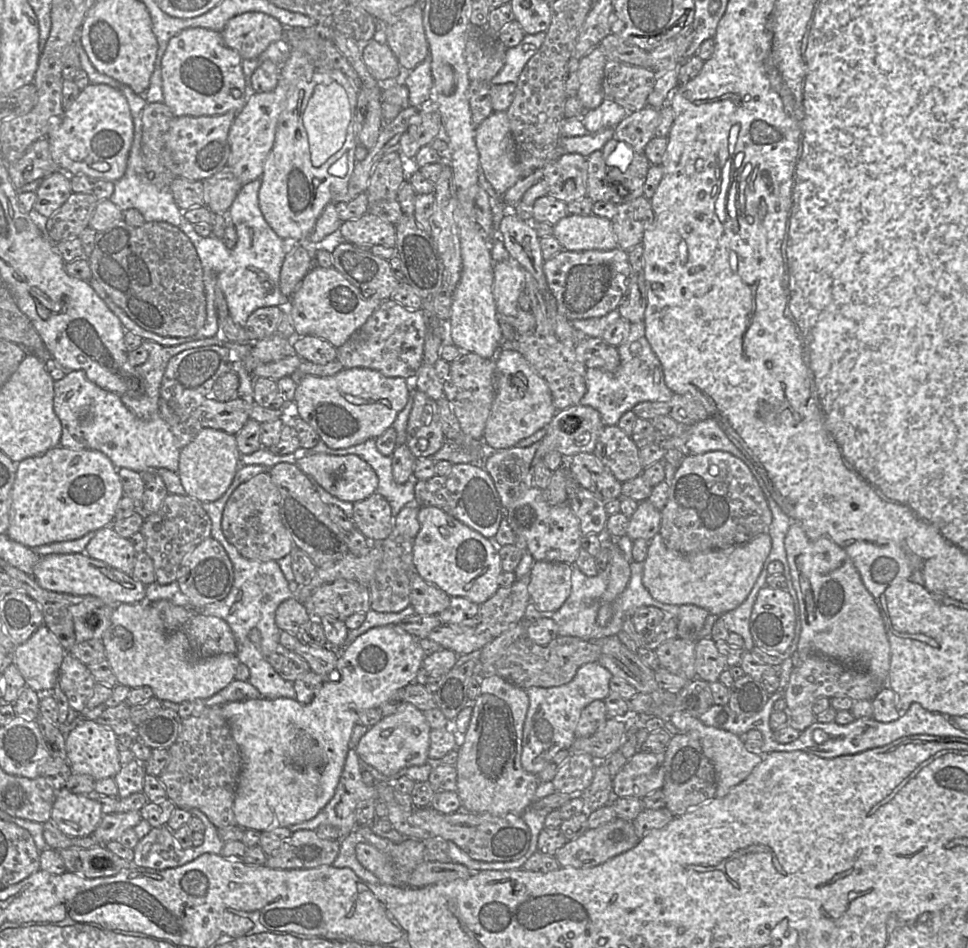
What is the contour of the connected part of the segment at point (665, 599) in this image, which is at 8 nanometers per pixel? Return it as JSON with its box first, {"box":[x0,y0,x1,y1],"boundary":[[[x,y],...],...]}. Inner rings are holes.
{"box":[642,533,772,616],"boundary":[[[657,533],[648,543],[642,582],[651,596],[665,604],[693,604],[710,614],[721,616],[737,608],[756,583],[772,547],[769,533],[723,549],[682,554],[665,545]]]}

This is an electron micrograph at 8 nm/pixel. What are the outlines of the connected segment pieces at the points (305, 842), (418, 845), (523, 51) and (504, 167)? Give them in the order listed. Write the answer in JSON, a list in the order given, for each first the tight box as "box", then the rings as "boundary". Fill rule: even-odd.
[{"box":[265,830,340,869],"boundary":[[[299,830],[276,851],[265,865],[273,869],[316,868],[332,865],[340,851],[340,840],[319,837],[314,830]]]},{"box":[355,839,425,886],"boundary":[[[404,839],[395,844],[391,852],[386,854],[367,842],[360,842],[355,847],[356,858],[381,884],[407,886],[412,871],[425,861],[425,842]]]},{"box":[491,32,545,84],"boundary":[[[545,32],[525,34],[517,46],[507,48],[505,63],[502,69],[493,77],[491,84],[517,83],[526,63],[539,50],[545,36]]]},{"box":[475,111,521,197],"boundary":[[[493,111],[475,129],[475,142],[479,152],[480,166],[488,182],[500,197],[521,177],[515,142],[511,133],[506,111]]]}]

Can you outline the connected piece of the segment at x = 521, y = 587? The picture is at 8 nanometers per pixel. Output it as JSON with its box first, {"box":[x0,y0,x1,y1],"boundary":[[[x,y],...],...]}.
{"box":[476,574,530,638],"boundary":[[[527,574],[509,587],[500,587],[492,597],[482,603],[476,632],[489,633],[496,638],[511,625],[523,620],[530,602],[529,582],[530,574]]]}

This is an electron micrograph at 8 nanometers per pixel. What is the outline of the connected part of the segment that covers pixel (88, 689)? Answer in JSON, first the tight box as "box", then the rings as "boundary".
{"box":[58,652,95,713],"boundary":[[[66,652],[59,670],[58,684],[72,709],[81,713],[86,708],[95,683],[87,665]]]}

